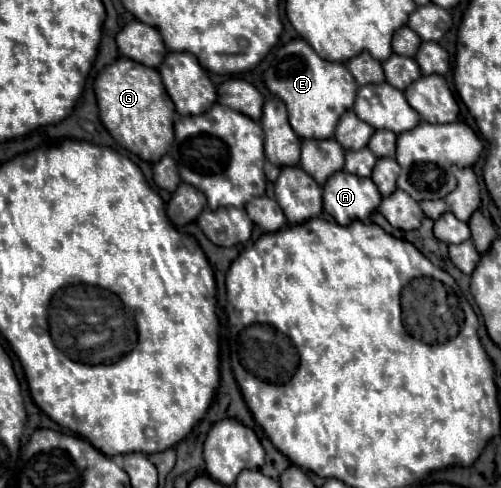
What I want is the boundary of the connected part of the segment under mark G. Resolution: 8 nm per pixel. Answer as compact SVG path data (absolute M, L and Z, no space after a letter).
M119 57L115 63L103 69L93 87L99 105L99 117L111 137L131 153L139 155L143 161L157 163L175 139L175 105L163 87L159 71L127 57Z

